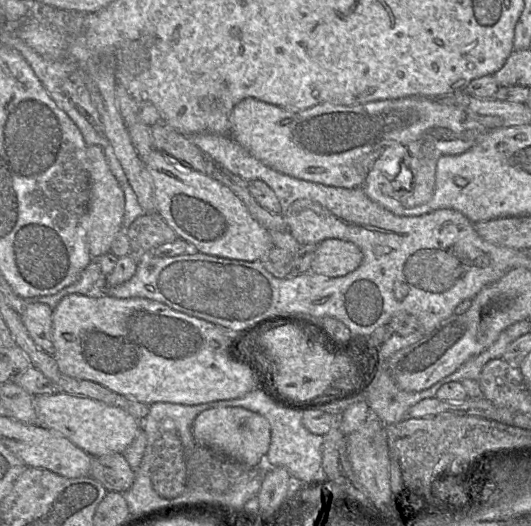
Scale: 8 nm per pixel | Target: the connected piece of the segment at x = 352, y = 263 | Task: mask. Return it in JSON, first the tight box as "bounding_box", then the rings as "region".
{"bounding_box":[309,238,363,277],"region":[[[330,238],[317,245],[309,272],[342,277],[356,270],[363,260],[360,248],[350,241]]]}

